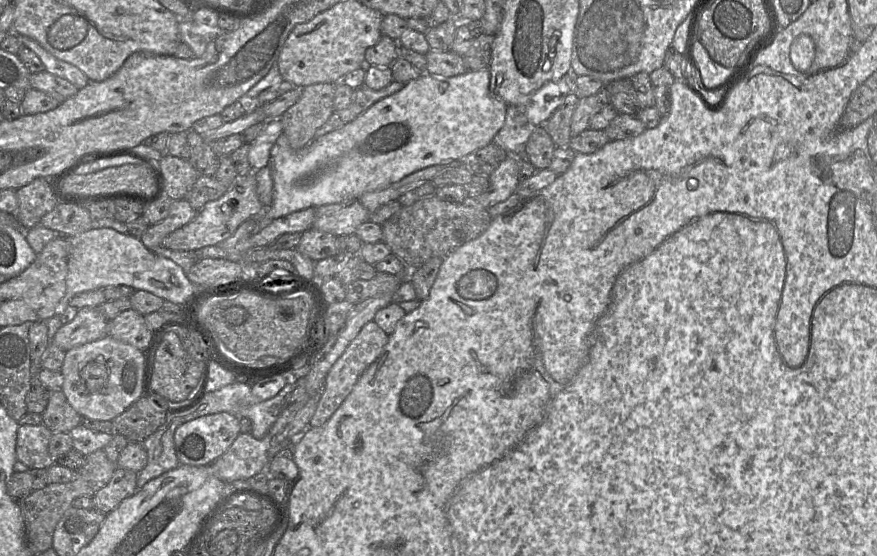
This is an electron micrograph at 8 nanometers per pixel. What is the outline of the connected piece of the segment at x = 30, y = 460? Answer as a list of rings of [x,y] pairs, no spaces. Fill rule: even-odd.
[[[42,423],[40,425],[19,425],[16,440],[17,460],[28,468],[48,469],[55,460],[48,452],[52,432]]]

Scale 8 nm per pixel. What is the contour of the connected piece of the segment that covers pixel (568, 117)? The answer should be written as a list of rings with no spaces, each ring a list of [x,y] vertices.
[[[571,92],[566,97],[562,106],[543,125],[556,147],[568,147],[572,139],[572,116],[580,99],[575,92]]]

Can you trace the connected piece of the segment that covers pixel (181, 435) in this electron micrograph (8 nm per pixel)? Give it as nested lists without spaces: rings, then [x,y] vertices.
[[[228,412],[201,416],[187,421],[176,429],[174,444],[180,464],[210,465],[223,455],[240,434],[239,418]]]

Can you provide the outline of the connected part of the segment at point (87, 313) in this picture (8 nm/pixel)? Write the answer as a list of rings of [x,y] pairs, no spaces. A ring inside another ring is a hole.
[[[97,308],[78,309],[75,318],[64,324],[54,335],[52,343],[67,352],[77,346],[107,336],[108,320]]]

